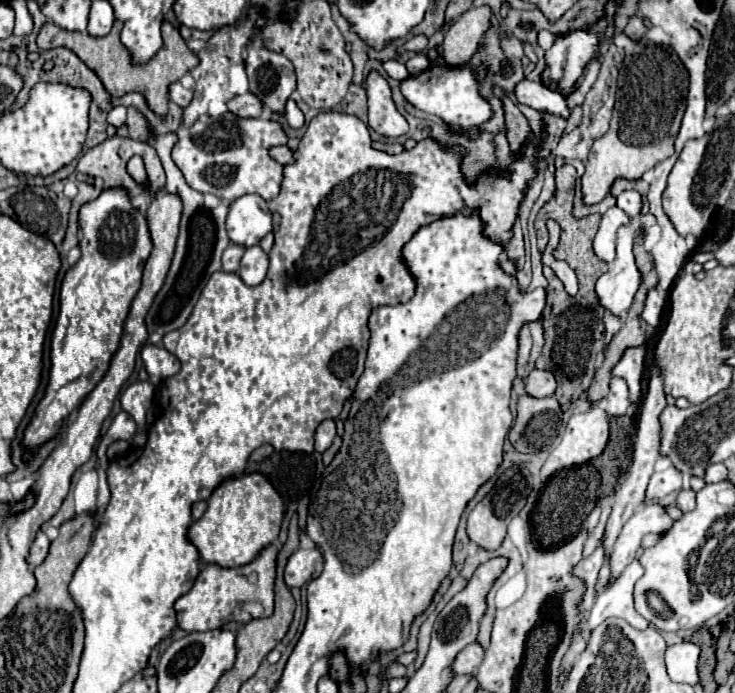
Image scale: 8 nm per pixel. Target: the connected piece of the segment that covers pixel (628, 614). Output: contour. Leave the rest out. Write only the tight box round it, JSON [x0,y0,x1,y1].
[564,559,648,677]

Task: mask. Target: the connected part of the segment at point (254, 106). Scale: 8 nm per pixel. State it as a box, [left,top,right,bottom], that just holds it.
[228,93,264,117]

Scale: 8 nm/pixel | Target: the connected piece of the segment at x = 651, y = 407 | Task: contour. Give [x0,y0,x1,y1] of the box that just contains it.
[596,369,666,589]

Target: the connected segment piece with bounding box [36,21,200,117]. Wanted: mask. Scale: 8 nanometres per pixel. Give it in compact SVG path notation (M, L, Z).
M114 21L112 31L106 37L92 37L88 33L78 33L78 31L66 31L62 27L58 27L56 23L44 23L38 37L36 37L36 45L40 49L54 49L54 47L68 47L70 51L74 51L90 71L94 71L102 85L106 87L106 91L112 97L122 97L124 93L130 91L142 91L150 103L150 107L158 113L158 115L166 115L168 113L168 93L170 93L170 85L180 81L182 75L186 75L188 71L192 71L200 59L196 57L196 53L192 53L186 45L186 41L180 37L178 29L170 23L164 21L162 25L162 37L164 37L164 45L162 49L148 61L142 65L134 65L132 63L132 55L130 51L122 45L120 41L120 31L122 31L122 21Z

